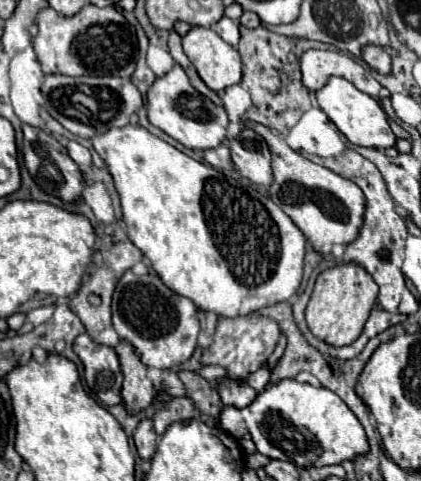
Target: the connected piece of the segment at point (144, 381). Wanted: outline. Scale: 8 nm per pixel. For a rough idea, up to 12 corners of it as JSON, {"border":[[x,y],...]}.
{"border":[[129,342],[115,352],[123,372],[123,402],[131,412],[151,404],[155,388]]}

